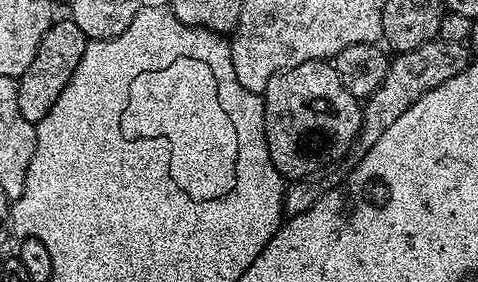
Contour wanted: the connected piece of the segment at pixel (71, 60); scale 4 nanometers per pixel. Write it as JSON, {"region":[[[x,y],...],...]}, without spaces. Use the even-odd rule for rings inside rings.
{"region":[[[72,18],[54,19],[47,34],[43,34],[43,42],[39,42],[39,50],[35,50],[35,58],[31,58],[31,66],[27,66],[27,70],[17,81],[19,110],[23,113],[23,118],[27,118],[27,122],[38,124],[47,110],[51,110],[51,106],[59,102],[59,94],[63,94],[67,82],[71,82],[79,66],[79,58],[83,58],[86,43],[83,30],[75,26]]]}

